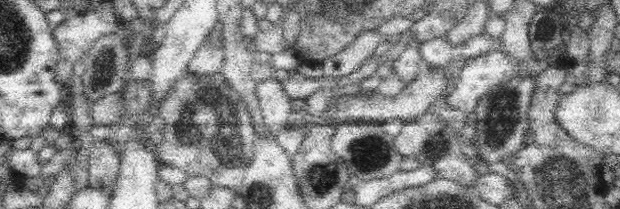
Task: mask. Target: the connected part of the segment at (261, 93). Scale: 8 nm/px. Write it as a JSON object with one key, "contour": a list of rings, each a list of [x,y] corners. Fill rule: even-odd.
{"contour":[[[276,75],[259,82],[256,85],[257,99],[261,107],[261,115],[265,126],[276,136],[285,126],[288,126],[291,118],[291,98],[281,88],[280,79]]]}

